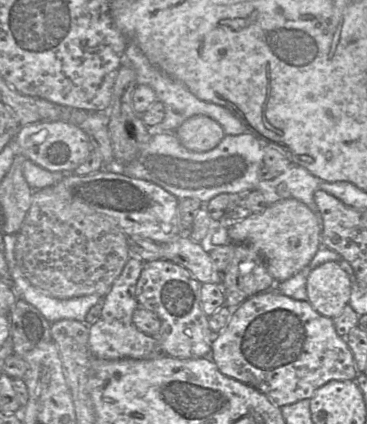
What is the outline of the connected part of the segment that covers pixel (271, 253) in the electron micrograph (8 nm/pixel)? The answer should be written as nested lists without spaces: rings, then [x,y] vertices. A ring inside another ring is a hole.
[[[282,199],[268,205],[264,211],[251,213],[248,217],[228,224],[230,243],[252,247],[263,258],[268,272],[277,282],[282,282],[299,273],[313,259],[321,246],[321,216],[314,214],[303,202],[294,199]]]

